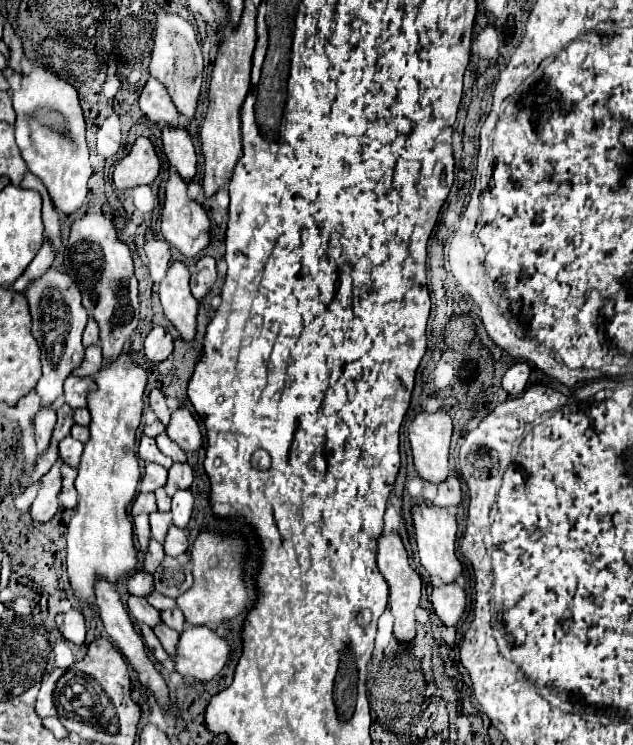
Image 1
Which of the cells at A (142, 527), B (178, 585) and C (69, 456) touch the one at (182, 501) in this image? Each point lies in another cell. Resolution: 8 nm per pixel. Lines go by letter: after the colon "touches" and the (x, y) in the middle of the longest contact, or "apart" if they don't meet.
A: apart
B: apart
C: apart

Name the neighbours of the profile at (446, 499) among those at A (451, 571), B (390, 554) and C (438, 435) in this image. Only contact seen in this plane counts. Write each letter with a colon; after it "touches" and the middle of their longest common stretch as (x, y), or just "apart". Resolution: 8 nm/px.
A: touches (440, 506)
B: apart
C: touches (446, 478)

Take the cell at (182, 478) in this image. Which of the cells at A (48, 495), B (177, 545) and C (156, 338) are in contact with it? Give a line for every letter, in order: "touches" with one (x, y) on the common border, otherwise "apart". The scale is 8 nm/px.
A: apart
B: apart
C: apart

